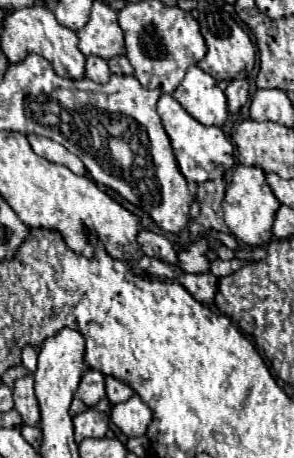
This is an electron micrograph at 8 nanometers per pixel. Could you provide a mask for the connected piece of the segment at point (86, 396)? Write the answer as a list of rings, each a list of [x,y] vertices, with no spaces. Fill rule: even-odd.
[[[86,370],[76,390],[76,398],[80,398],[86,406],[96,406],[104,396],[104,374],[98,370]]]

